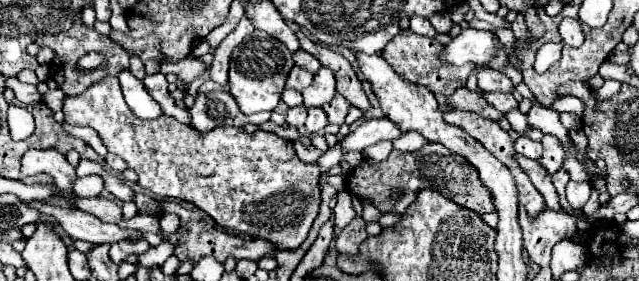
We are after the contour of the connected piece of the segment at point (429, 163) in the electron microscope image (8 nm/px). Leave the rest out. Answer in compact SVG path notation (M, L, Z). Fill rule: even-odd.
M426 144L424 148L420 148L416 152L392 150L388 160L384 160L384 162L362 160L346 178L346 190L352 196L356 196L360 202L370 200L380 210L380 214L386 214L386 212L404 214L406 208L416 200L418 192L424 190L424 188L436 190L444 198L448 198L448 200L456 202L458 206L464 206L464 208L472 210L472 212L476 212L476 214L494 212L492 196L482 186L476 168L470 166L462 156L446 150L442 144ZM394 186L404 188L402 200L392 200L390 198L390 190Z

